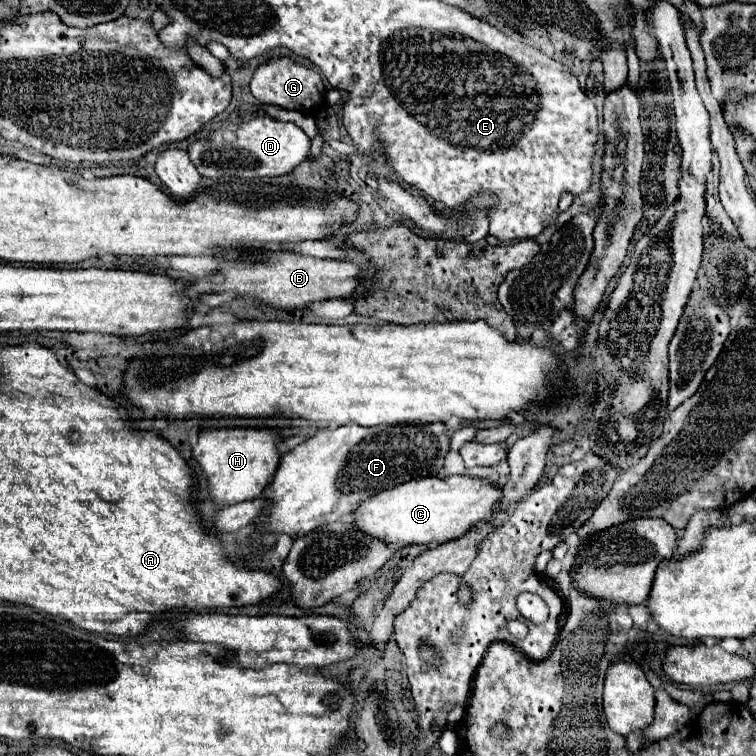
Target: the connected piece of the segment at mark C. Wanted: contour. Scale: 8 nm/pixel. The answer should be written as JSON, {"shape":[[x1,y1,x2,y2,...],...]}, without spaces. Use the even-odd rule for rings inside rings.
{"shape":[[427,476,407,484,393,486,377,496,365,500,351,516,353,524,375,538,391,542,393,546,449,542,465,536,479,522,489,522,495,506,503,500,499,486,491,480,471,476]]}

